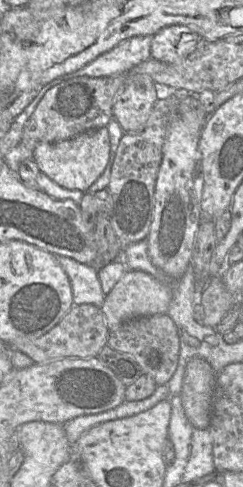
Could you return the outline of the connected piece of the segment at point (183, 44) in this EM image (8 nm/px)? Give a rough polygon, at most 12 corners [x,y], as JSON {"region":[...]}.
{"region":[[172,25],[152,36],[151,57],[181,63],[202,37]]}

